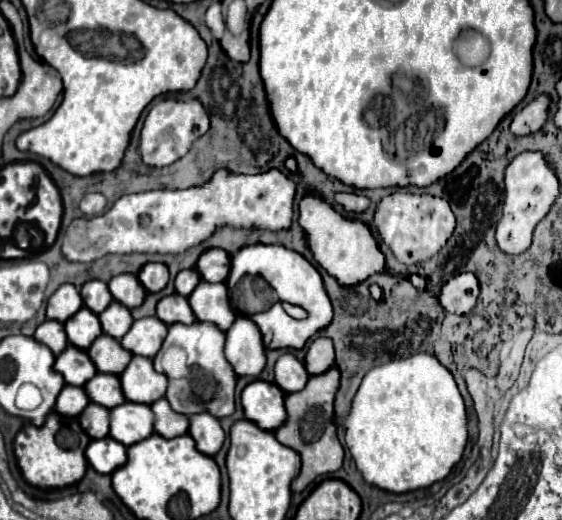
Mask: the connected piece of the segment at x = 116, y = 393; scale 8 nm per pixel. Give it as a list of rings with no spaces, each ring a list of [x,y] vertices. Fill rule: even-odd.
[[[96,373],[86,385],[84,391],[92,403],[98,403],[106,409],[114,409],[124,403],[122,399],[122,387],[118,387],[116,375],[102,375]]]

